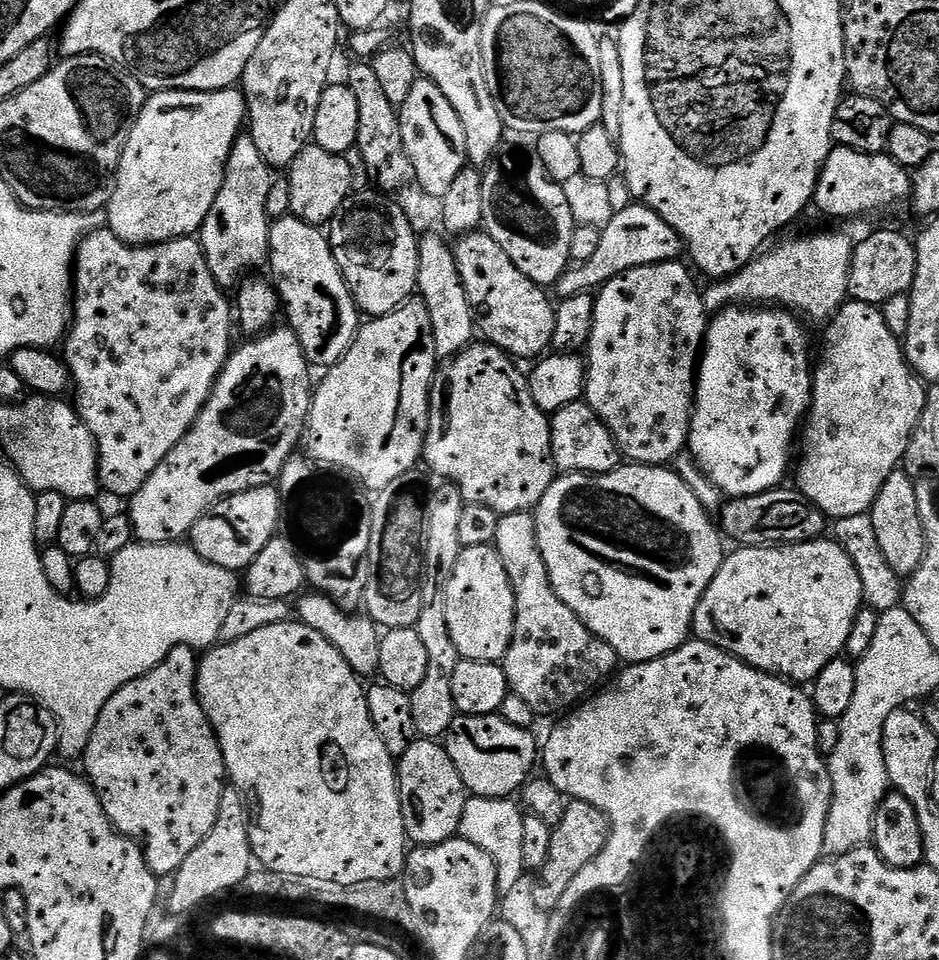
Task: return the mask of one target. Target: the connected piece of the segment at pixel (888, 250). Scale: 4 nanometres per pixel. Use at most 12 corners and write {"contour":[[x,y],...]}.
{"contour":[[872,232],[852,249],[848,296],[911,293],[916,245]]}

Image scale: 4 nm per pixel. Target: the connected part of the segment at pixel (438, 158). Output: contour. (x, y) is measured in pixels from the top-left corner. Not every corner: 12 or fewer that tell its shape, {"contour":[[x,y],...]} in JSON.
{"contour":[[435,82],[399,105],[415,183],[443,200],[470,164],[462,118]]}

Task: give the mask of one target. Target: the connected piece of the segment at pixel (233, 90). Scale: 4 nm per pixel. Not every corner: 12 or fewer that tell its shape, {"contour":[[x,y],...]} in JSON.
{"contour":[[239,87],[149,95],[107,227],[195,237],[246,124]]}

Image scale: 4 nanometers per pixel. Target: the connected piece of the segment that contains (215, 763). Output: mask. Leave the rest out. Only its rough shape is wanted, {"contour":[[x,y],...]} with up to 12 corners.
{"contour":[[180,644],[102,708],[82,757],[110,822],[175,874],[224,755]]}

